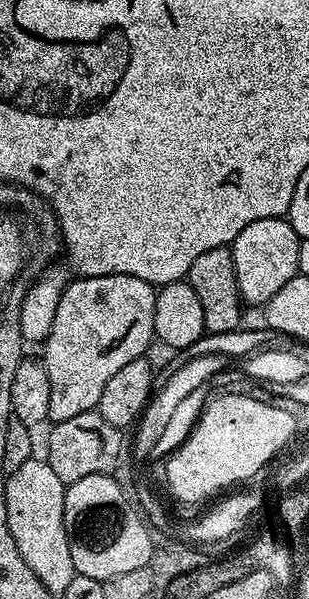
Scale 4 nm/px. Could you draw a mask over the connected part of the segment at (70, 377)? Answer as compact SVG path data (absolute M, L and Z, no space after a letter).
M93 275L91 277L83 277L79 281L66 286L60 295L60 303L56 307L56 315L52 319L52 327L50 333L46 336L44 348L46 350L40 353L40 359L44 363L44 367L48 371L48 387L51 391L48 394L48 418L51 422L57 423L64 419L72 419L72 415L80 415L81 413L91 412L97 406L100 399L100 391L104 391L104 386L108 383L108 379L112 379L112 375L116 375L116 371L120 371L120 367L132 363L132 359L143 356L149 347L150 341L155 340L154 335L154 312L156 311L156 289L155 286L149 285L144 279L136 279L132 275L104 275L99 277Z

